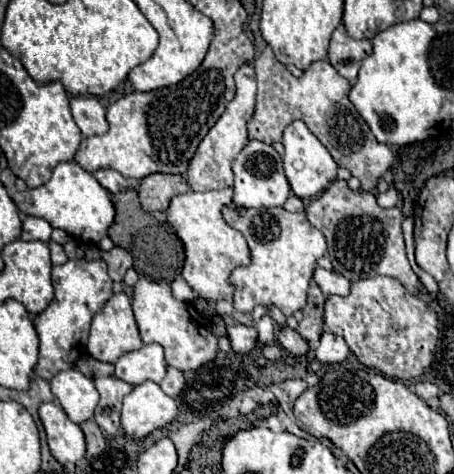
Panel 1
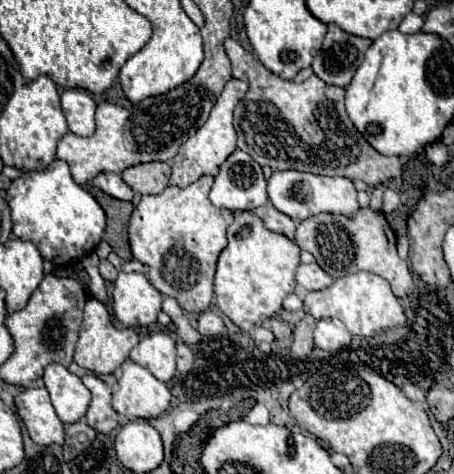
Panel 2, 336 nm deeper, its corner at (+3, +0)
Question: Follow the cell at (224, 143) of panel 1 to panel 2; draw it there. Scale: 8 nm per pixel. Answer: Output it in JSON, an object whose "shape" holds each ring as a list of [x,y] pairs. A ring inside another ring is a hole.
{"shape":[[[230,80],[224,86],[224,90],[218,96],[218,100],[216,100],[216,104],[214,104],[214,108],[212,108],[210,118],[206,120],[206,124],[194,136],[190,136],[180,146],[178,154],[174,156],[170,184],[186,188],[186,186],[190,186],[192,182],[196,182],[204,174],[216,176],[220,164],[236,150],[236,132],[234,132],[234,126],[232,126],[232,112],[234,112],[234,106],[244,98],[244,92],[248,92],[248,84],[242,82],[242,80]]]}

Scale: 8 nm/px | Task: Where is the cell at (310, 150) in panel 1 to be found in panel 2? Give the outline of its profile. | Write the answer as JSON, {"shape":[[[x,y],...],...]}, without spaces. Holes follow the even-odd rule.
{"shape":[[[284,170],[274,172],[268,180],[268,200],[274,204],[274,208],[292,220],[306,220],[320,212],[330,214],[342,214],[352,218],[358,212],[358,200],[356,200],[356,188],[348,178],[328,178],[328,176],[316,176],[308,172],[298,170]]]}

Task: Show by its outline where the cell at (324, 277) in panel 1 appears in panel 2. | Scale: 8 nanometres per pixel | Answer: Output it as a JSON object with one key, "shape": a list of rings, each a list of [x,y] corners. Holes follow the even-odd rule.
{"shape":[[[300,264],[296,268],[296,282],[306,290],[322,290],[328,288],[334,280],[316,264]]]}

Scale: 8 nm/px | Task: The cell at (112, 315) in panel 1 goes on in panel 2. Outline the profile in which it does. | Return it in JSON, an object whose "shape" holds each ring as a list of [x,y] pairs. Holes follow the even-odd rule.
{"shape":[[[92,298],[86,302],[84,306],[84,320],[82,320],[82,328],[80,328],[80,340],[76,344],[76,354],[74,354],[74,362],[80,368],[92,370],[94,374],[112,374],[130,354],[130,350],[138,344],[138,334],[132,328],[124,328],[118,330],[112,322],[110,322],[110,314],[106,310],[106,306]]]}

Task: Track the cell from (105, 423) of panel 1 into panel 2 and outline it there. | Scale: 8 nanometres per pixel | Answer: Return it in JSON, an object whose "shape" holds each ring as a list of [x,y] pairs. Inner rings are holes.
{"shape":[[[92,374],[84,376],[82,382],[92,392],[92,402],[86,410],[86,422],[96,432],[108,434],[110,430],[114,430],[118,426],[118,414],[110,404],[110,394],[112,394],[110,386],[104,384],[98,376],[92,376]]]}

